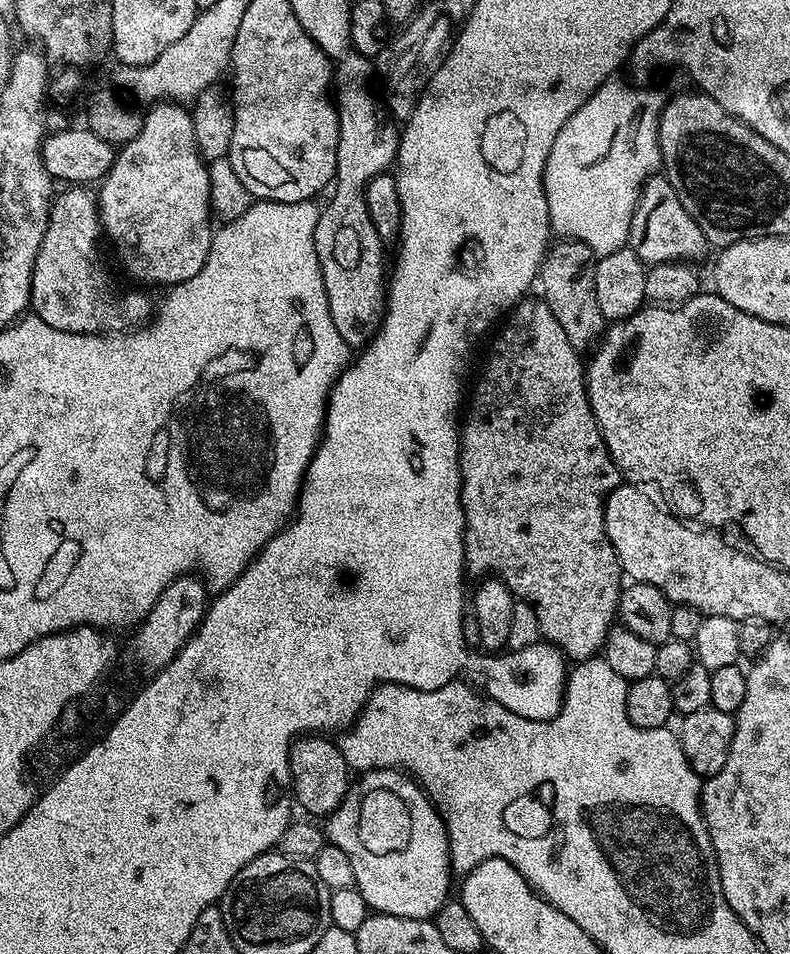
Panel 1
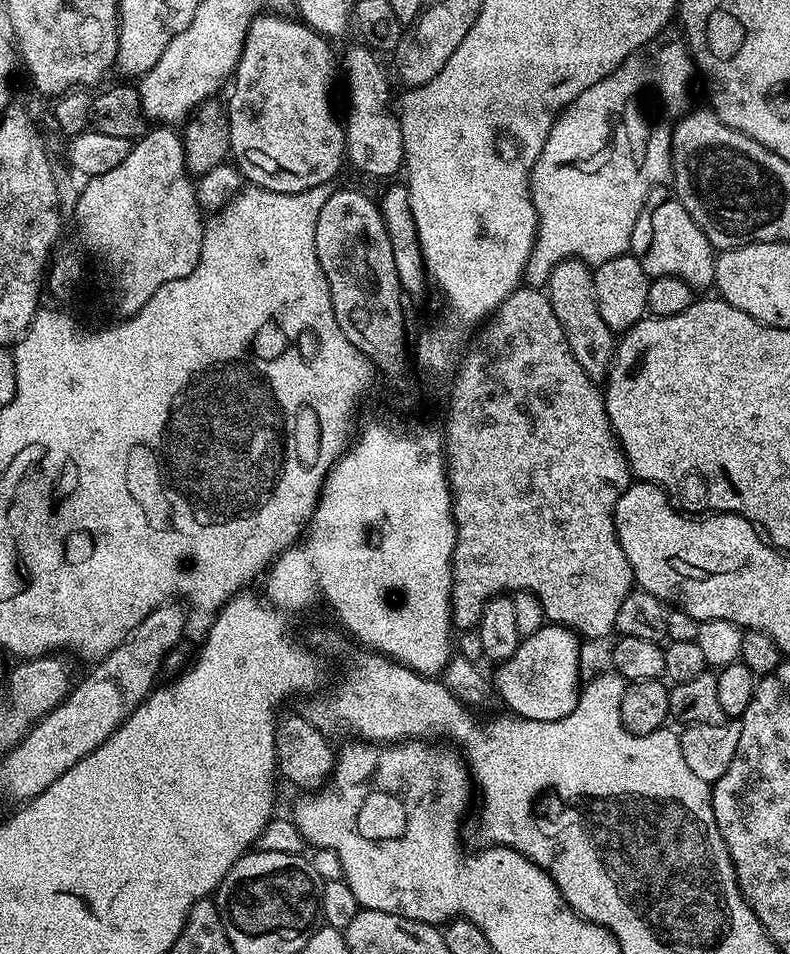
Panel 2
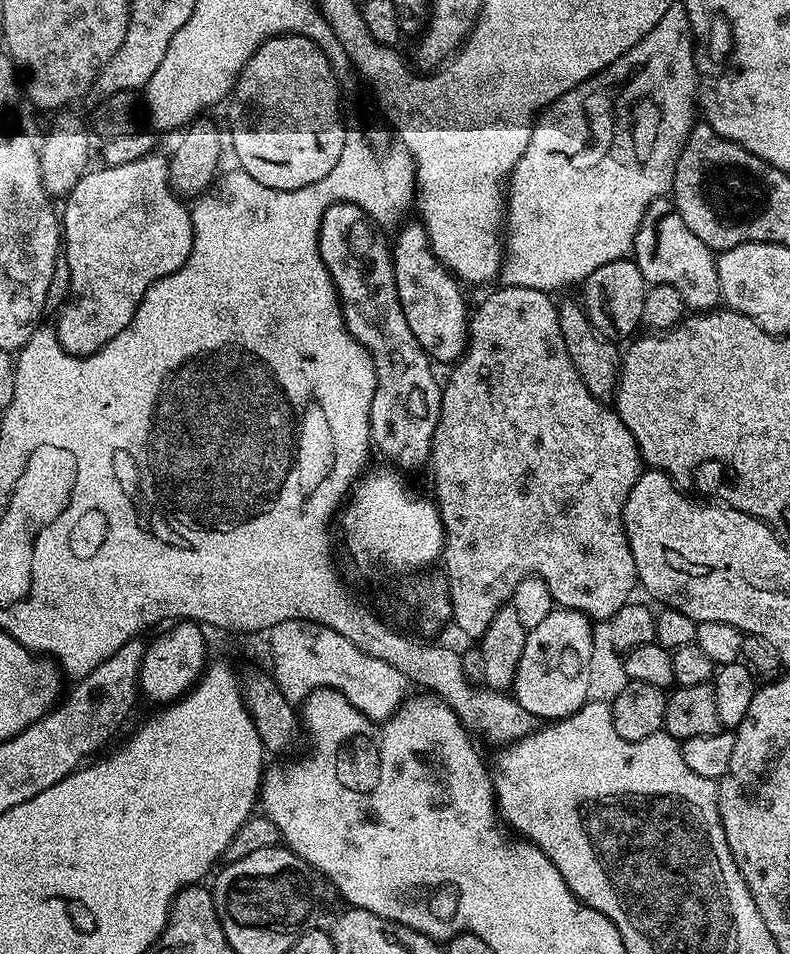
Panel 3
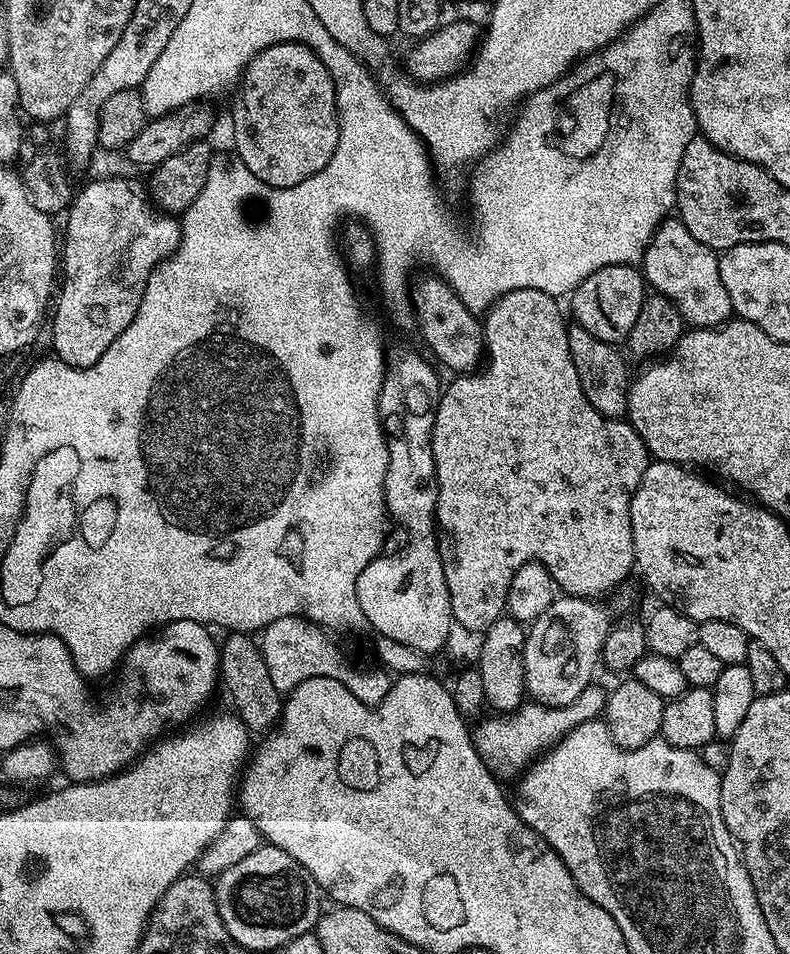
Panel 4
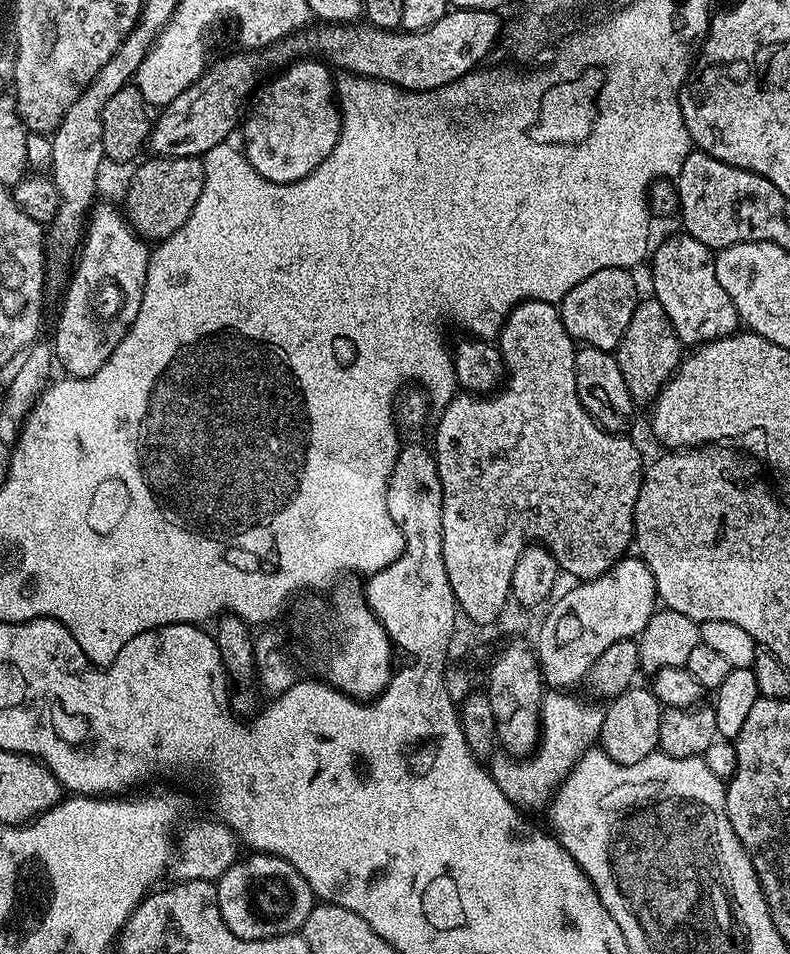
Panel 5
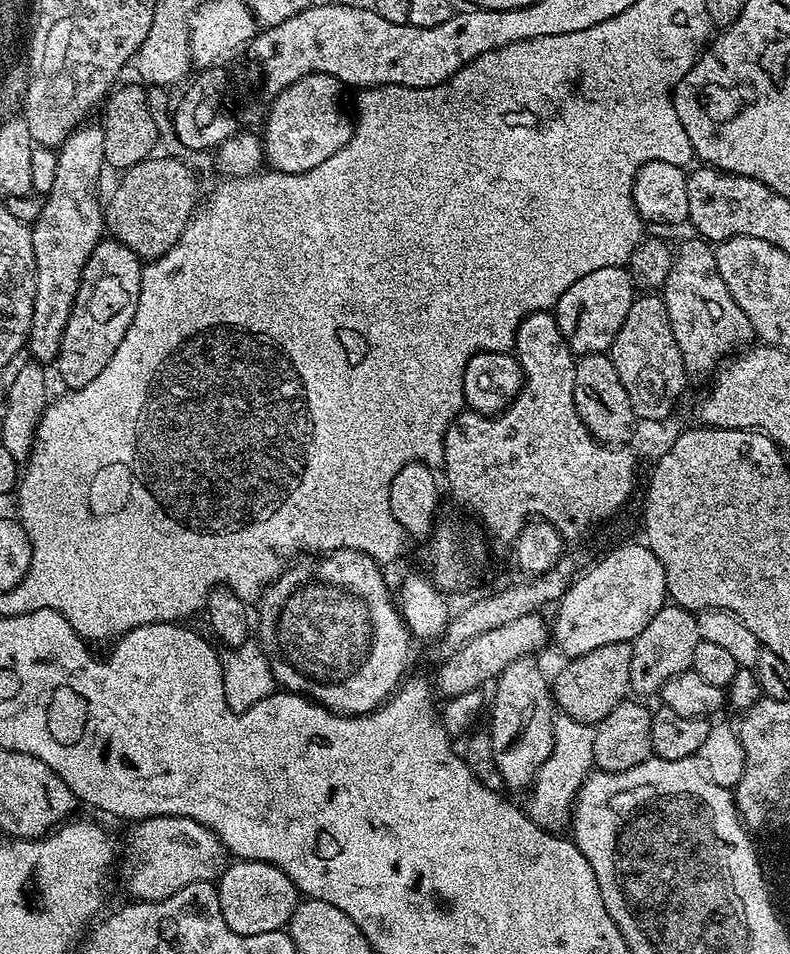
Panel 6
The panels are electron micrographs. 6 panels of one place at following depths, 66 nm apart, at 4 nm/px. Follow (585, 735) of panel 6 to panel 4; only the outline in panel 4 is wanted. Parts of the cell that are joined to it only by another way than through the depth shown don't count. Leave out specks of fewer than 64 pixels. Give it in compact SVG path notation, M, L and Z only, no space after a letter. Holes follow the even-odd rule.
M589 686L582 690L578 698L569 705L558 706L555 708L552 705L544 705L535 702L525 702L520 705L514 712L507 714L488 714L479 721L480 725L475 725L474 739L476 742L476 749L482 758L482 762L486 762L486 766L491 770L493 776L501 782L507 780L515 781L527 769L528 765L533 763L545 750L557 744L561 738L570 730L574 730L580 724L585 724L588 720L597 719L604 711L604 702L606 694L604 690L596 688L597 686Z

